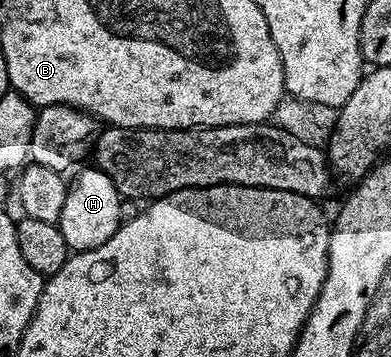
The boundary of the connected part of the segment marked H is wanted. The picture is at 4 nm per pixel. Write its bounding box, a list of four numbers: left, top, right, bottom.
[57,167,121,253]

